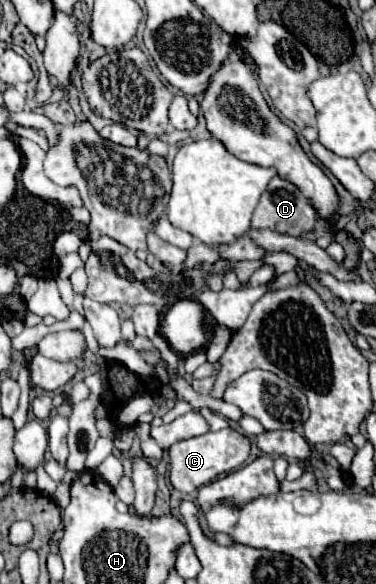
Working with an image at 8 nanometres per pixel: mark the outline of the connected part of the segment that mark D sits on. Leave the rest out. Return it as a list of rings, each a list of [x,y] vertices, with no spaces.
[[[275,177],[269,181],[253,213],[253,229],[275,229],[289,235],[307,235],[313,231],[317,213],[313,205],[291,181]]]

